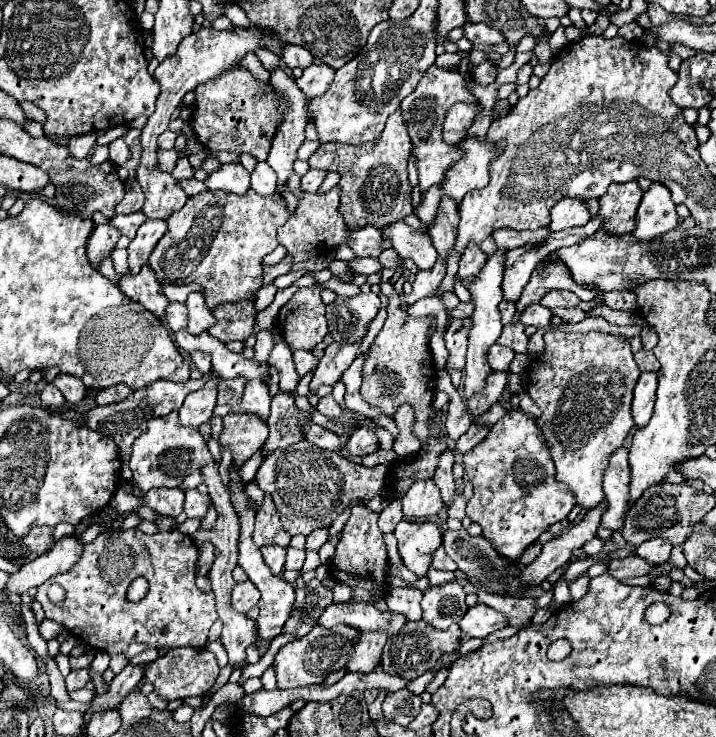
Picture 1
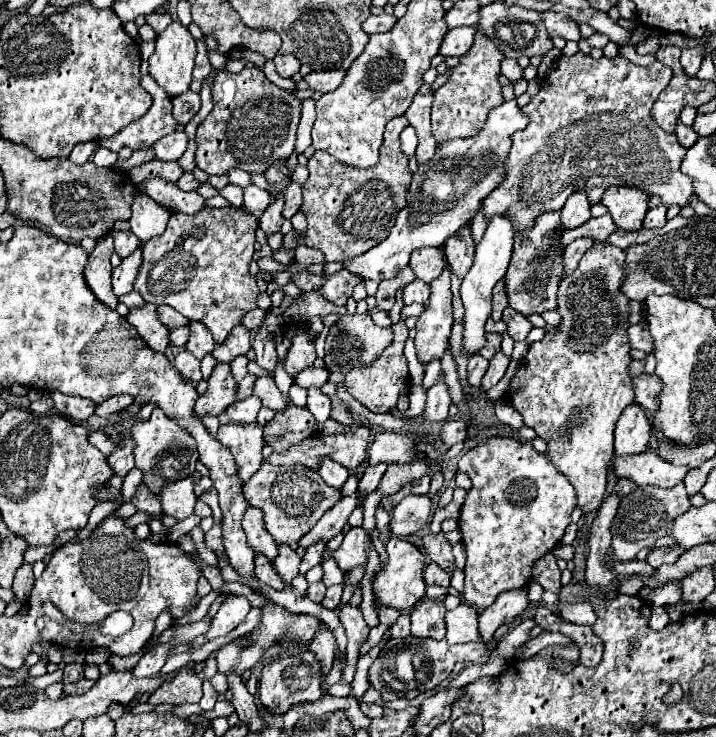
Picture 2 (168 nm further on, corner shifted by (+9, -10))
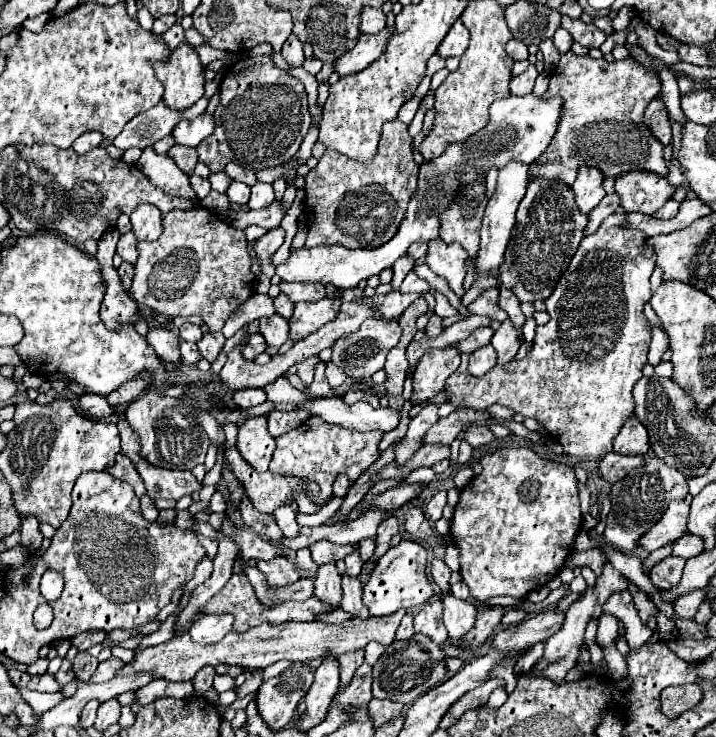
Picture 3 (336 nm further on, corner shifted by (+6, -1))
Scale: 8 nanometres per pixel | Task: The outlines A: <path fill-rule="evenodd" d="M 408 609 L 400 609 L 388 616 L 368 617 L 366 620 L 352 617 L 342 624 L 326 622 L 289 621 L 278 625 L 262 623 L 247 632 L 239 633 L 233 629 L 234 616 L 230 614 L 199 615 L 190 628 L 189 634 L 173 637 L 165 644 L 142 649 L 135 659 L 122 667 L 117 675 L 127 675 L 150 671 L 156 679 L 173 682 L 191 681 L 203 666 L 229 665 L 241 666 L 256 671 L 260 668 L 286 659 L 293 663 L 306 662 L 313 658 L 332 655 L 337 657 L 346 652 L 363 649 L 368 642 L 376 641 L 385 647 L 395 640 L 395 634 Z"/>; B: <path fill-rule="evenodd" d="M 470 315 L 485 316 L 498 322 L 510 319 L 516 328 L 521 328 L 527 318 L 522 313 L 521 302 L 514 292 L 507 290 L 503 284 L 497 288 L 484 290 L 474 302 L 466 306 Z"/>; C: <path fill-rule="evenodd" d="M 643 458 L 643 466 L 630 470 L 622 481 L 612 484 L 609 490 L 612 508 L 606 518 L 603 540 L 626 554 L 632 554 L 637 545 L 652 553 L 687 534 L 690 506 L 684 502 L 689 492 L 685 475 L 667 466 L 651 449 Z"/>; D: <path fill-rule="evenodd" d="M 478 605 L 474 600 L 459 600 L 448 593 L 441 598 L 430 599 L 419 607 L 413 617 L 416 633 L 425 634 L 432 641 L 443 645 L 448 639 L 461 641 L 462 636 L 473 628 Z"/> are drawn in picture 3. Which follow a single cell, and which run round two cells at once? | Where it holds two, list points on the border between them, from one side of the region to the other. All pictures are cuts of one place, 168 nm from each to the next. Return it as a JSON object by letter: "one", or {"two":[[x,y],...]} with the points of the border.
{"A":{"two":[[233,629],[219,641],[209,644],[197,643],[189,634]]},"B":{"two":[[497,287],[497,305],[507,316]]},"C":{"two":[[683,499],[674,500],[659,519],[637,540],[638,544]]},"D":{"two":[[440,598],[442,602],[441,621],[449,638]]}}

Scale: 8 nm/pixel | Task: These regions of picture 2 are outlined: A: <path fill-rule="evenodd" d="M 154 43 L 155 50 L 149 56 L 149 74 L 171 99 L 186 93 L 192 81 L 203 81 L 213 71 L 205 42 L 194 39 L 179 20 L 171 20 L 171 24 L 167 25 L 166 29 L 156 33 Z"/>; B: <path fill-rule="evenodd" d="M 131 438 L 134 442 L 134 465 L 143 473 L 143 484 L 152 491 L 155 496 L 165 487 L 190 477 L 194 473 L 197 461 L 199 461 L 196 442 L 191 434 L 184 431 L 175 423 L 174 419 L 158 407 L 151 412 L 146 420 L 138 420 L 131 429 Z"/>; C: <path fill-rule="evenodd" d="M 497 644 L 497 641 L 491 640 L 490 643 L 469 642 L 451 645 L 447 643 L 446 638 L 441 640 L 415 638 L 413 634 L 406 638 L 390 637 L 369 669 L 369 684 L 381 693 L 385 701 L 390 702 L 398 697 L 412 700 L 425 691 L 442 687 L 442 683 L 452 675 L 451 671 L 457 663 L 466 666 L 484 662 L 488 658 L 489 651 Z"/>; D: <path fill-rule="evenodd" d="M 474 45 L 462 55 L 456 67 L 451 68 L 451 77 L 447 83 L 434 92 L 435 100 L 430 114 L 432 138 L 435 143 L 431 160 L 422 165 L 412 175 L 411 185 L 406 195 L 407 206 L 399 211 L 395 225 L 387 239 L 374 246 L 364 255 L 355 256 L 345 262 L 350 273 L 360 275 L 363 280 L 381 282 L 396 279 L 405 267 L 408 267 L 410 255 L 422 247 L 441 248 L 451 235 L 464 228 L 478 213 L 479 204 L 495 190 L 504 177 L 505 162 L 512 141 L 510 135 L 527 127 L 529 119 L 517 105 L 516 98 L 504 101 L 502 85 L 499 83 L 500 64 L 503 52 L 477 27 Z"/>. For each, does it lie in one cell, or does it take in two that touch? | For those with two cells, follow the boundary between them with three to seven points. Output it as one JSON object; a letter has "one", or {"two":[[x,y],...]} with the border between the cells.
{"A":{"two":[[196,40],[196,52],[190,78],[192,80]]},"B":"one","C":"one","D":{"two":[[504,101],[488,113],[482,128],[476,134],[469,137],[453,138],[435,145]]}}

